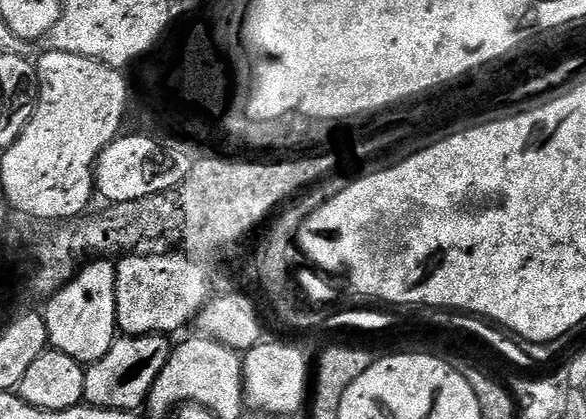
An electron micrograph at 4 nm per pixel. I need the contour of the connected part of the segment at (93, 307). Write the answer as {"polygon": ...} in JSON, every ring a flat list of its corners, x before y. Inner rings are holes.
{"polygon":[[90,260,81,267,74,279,57,295,45,303,46,336,49,345,55,350,64,352,64,356,72,356,72,360,89,364,100,360,112,348,114,339,119,333,116,320,116,266,110,260]]}

